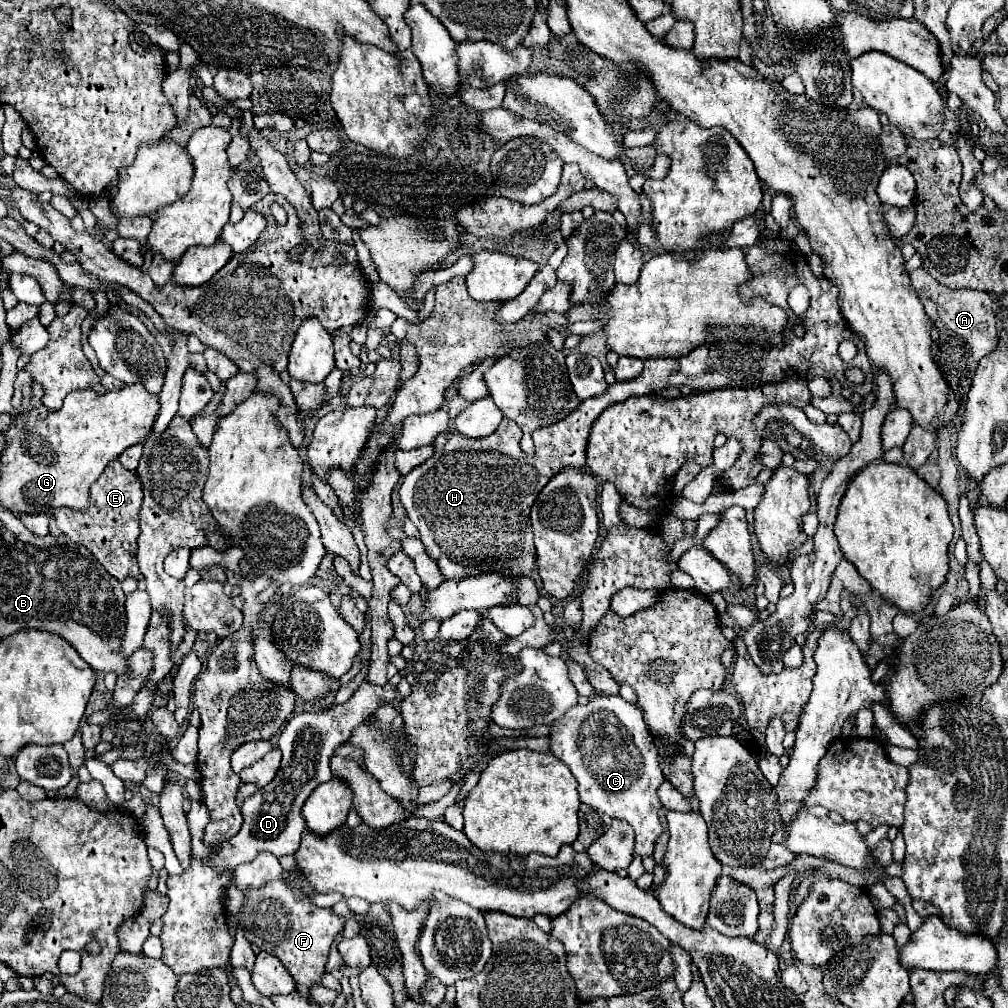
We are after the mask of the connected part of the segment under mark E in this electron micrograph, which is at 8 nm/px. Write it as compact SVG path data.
M114 460L106 466L106 470L100 474L100 478L90 486L90 502L86 510L68 510L58 508L54 510L56 526L58 530L74 540L76 544L86 546L94 558L116 578L138 578L142 576L134 556L136 556L136 538L140 534L140 504L142 504L142 488L140 478L136 472L124 468L120 460Z

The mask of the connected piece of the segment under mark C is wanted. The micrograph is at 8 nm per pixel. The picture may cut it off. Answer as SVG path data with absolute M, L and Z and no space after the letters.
M620 694L616 696L598 696L590 700L586 706L572 706L558 722L552 722L550 726L550 750L568 764L572 770L574 778L578 780L578 792L580 800L610 818L626 820L634 832L636 832L636 844L634 852L640 856L652 856L654 846L658 836L664 832L660 820L658 820L658 810L660 810L660 800L658 800L658 786L664 782L664 774L660 770L658 762L658 752L654 748L650 730L646 730L646 722L642 718L642 710L638 710L636 704L626 702Z

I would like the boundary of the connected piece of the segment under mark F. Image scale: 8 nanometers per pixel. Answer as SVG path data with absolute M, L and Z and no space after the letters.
M286 878L278 882L268 882L262 890L244 890L244 902L240 908L240 924L244 936L250 944L256 944L260 950L280 958L280 962L290 970L298 984L298 992L308 996L308 990L314 982L320 982L324 966L328 962L330 946L344 930L344 918L336 916L332 908L318 908L310 902L306 894L294 890Z

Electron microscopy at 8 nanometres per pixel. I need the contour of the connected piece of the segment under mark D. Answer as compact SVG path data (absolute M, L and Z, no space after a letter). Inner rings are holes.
M364 680L354 690L350 700L340 706L326 708L322 712L294 714L278 738L278 748L282 750L282 766L270 784L266 784L262 790L258 790L256 794L248 796L242 802L240 810L244 816L244 824L234 838L222 842L218 848L208 848L202 842L202 830L210 822L208 820L210 814L202 802L192 800L192 808L186 814L188 826L192 830L192 858L208 860L214 866L214 870L224 874L224 872L232 872L238 864L252 862L256 858L256 854L262 850L272 852L276 858L294 854L300 846L302 830L306 826L306 822L302 818L302 806L316 786L320 786L322 782L328 782L332 778L332 772L328 768L332 752L350 738L354 726L360 726L376 710L376 706L394 704L396 696L398 696L396 686L392 686L392 684L374 686L368 680Z

